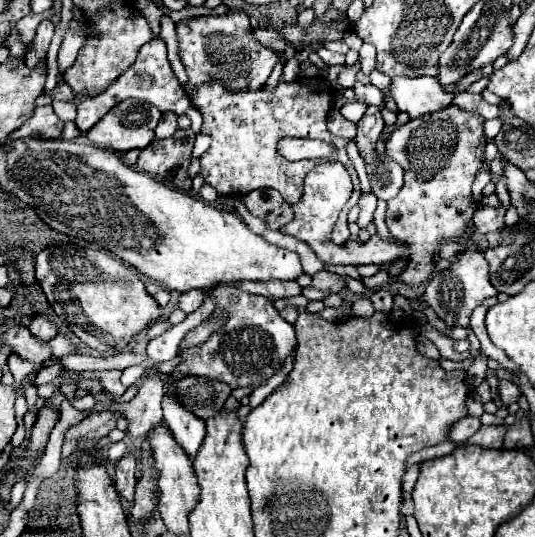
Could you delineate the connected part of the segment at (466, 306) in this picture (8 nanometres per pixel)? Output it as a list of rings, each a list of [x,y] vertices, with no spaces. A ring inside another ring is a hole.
[[[468,243],[464,245],[464,249],[460,251],[460,257],[454,265],[450,265],[444,273],[436,273],[426,291],[420,295],[422,303],[428,303],[434,313],[446,321],[448,325],[462,325],[468,327],[470,323],[470,315],[472,311],[488,297],[496,297],[498,291],[492,287],[490,279],[488,279],[488,263],[484,259],[484,251],[480,251],[480,247],[476,243]]]

